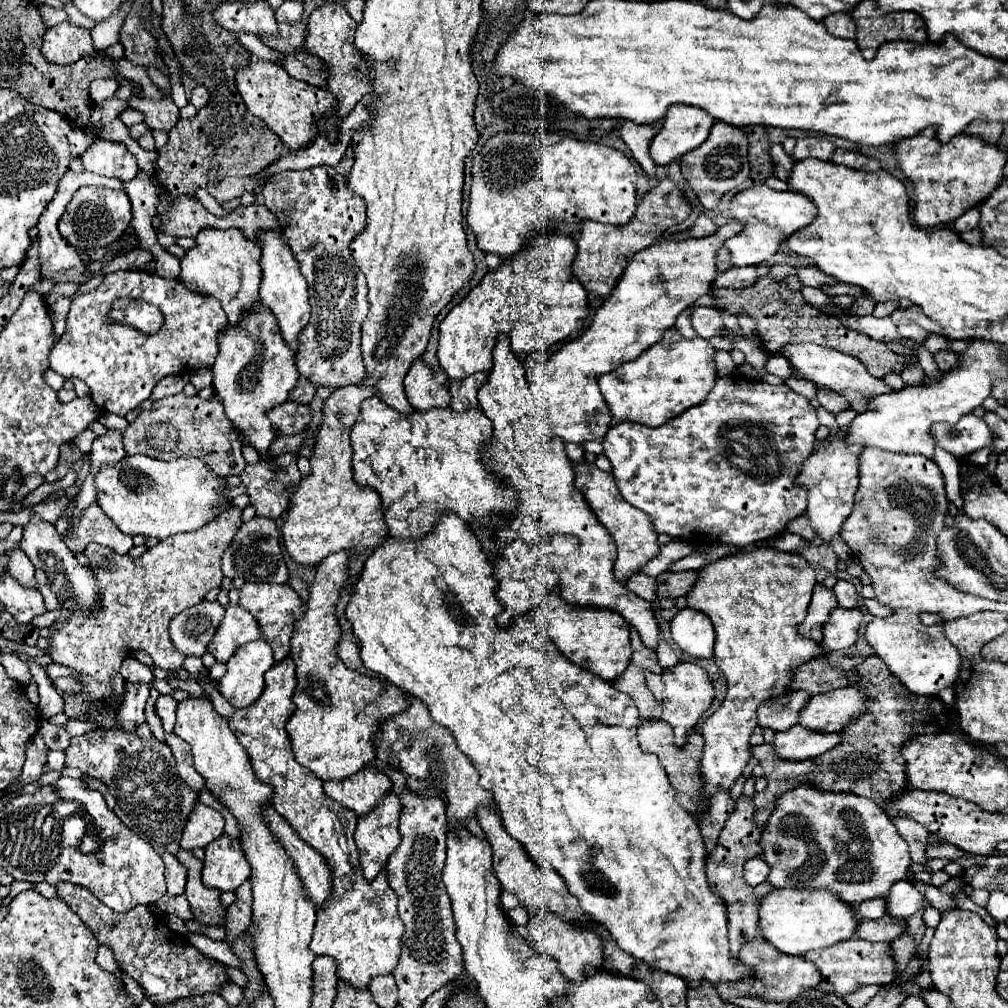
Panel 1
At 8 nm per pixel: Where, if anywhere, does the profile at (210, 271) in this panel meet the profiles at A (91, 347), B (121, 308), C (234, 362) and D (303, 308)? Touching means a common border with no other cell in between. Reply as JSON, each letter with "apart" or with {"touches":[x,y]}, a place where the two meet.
{"A":{"touches":[206,295]},"B":"apart","C":{"touches":[246,316]},"D":{"touches":[261,272]}}

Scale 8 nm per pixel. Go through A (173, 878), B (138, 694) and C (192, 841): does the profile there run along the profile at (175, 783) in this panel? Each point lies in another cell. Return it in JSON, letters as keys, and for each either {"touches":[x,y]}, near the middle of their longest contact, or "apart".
{"A":{"touches":[167,852]},"B":{"touches":[123,730]},"C":{"touches":[185,823]}}

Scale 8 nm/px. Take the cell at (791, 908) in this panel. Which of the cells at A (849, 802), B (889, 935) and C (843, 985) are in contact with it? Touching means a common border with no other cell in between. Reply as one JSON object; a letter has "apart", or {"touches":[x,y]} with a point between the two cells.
{"A":{"touches":[819,888]},"B":{"touches":[856,928]},"C":{"touches":[829,946]}}

